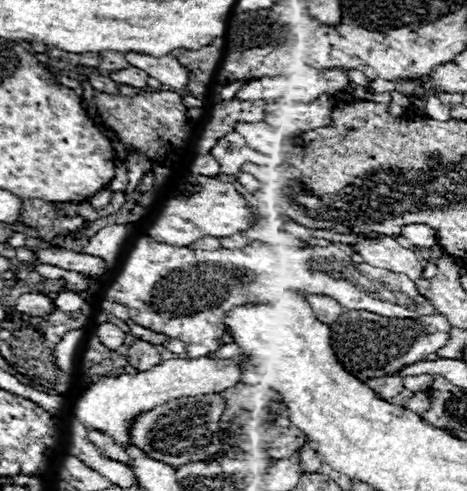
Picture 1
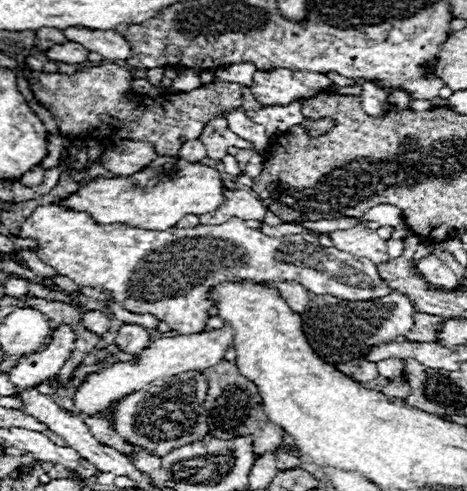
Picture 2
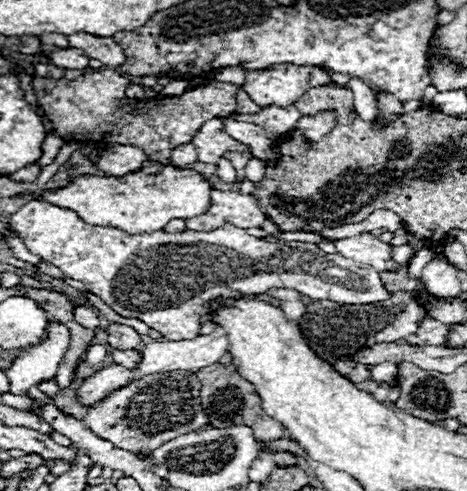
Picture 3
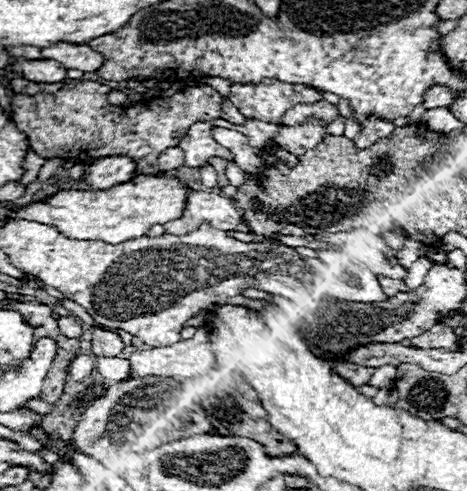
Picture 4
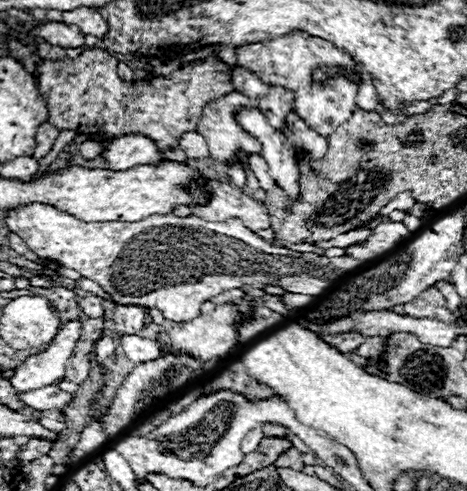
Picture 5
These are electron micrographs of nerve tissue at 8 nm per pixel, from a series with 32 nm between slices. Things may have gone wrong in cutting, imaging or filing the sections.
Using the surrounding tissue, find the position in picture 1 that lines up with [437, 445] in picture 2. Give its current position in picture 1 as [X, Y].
[443, 460]

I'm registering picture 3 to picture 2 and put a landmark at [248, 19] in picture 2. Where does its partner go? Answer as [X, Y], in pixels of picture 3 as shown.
[241, 15]

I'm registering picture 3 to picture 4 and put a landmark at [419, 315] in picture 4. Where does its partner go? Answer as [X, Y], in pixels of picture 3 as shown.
[414, 311]

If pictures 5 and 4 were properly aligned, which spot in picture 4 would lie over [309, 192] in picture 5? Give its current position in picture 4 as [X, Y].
[280, 191]

